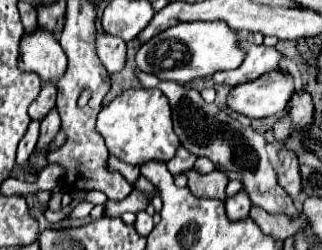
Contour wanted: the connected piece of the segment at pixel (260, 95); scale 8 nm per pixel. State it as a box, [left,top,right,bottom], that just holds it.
[227,71,293,119]

